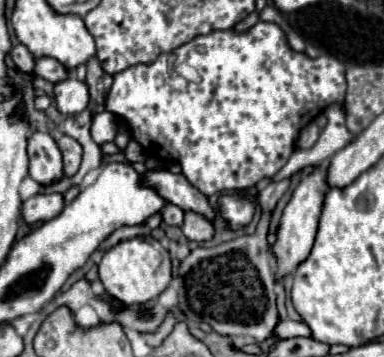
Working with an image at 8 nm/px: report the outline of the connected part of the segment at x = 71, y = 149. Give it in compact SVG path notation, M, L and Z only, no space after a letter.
M61 134L57 138L57 144L59 144L59 150L63 154L63 174L75 176L75 172L81 166L81 146L79 146L79 142L73 140L71 136Z

